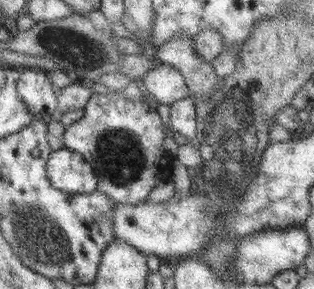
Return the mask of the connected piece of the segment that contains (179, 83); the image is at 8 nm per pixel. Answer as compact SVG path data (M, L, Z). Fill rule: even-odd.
M166 62L146 74L141 83L147 94L156 96L158 101L168 106L188 98L186 77L174 65Z

